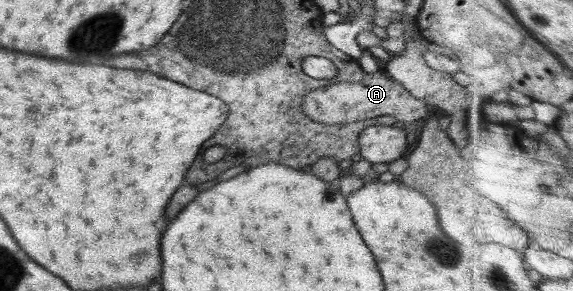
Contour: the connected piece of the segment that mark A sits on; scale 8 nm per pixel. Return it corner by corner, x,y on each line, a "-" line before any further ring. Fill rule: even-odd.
382,66
375,73
364,72
363,78
358,82
336,81
335,84
320,86
303,97
301,106
305,116
314,122
329,125
389,115
407,126
413,126
419,118
426,117
436,110
425,101
413,97
402,84
390,78

